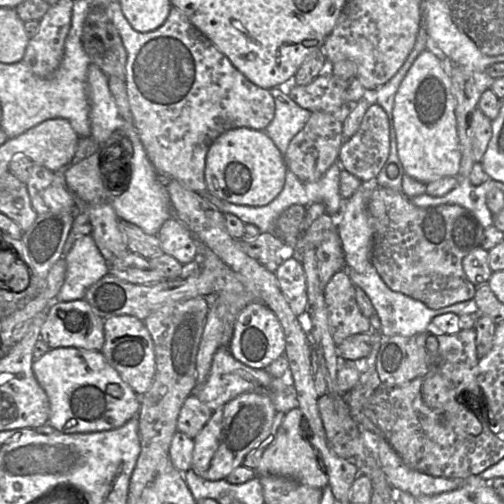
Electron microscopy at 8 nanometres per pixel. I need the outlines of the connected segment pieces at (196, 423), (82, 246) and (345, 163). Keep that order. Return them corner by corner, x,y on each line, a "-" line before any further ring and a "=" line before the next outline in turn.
194,394
189,395
180,410
177,429
194,439
212,416
213,411
=
70,232
63,255
66,275
56,302
83,299
87,289
109,273
109,263
91,235
76,236
=
374,103
367,109
357,132
346,139
340,149
339,163
342,169
362,182
375,182
390,153
390,131
388,116
384,109

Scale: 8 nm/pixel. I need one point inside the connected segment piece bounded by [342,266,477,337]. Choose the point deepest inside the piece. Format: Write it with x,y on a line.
400,315

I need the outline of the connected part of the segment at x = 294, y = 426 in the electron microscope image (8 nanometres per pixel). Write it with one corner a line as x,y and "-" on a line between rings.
299,407
288,411
278,428
275,440
264,450
261,456
255,469
257,475
291,477
312,488
325,488
328,485
328,476
312,446
310,430
310,425
303,417

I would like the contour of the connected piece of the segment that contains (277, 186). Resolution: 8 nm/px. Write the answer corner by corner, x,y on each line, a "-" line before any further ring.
240,127
217,137
208,149
207,190
218,198
244,206
266,206
283,190
287,166
283,155
264,130

